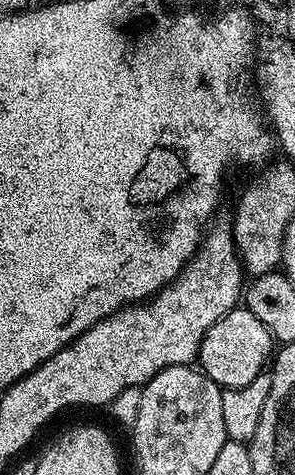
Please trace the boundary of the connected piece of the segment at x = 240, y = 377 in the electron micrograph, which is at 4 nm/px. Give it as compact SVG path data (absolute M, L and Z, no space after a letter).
M237 305L226 317L214 321L200 345L199 370L209 375L220 388L250 385L269 366L274 355L274 340L271 333L250 313L247 307Z

